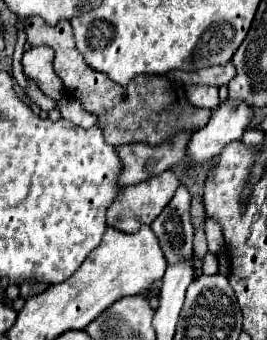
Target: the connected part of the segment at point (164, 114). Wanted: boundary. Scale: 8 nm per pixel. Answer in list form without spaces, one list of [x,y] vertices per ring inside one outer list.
[[[30,17],[26,21],[26,33],[28,33],[28,43],[32,47],[48,45],[56,51],[54,69],[64,83],[66,95],[78,99],[84,109],[98,115],[100,119],[98,127],[104,131],[104,139],[114,147],[128,143],[162,145],[180,131],[202,129],[212,117],[210,109],[200,109],[190,105],[186,101],[184,87],[180,83],[166,79],[164,75],[140,75],[128,85],[116,85],[114,81],[110,81],[108,75],[88,69],[88,65],[84,65],[84,59],[80,57],[74,45],[72,27],[70,21],[66,19],[58,21],[58,25],[48,25],[40,17]]]

